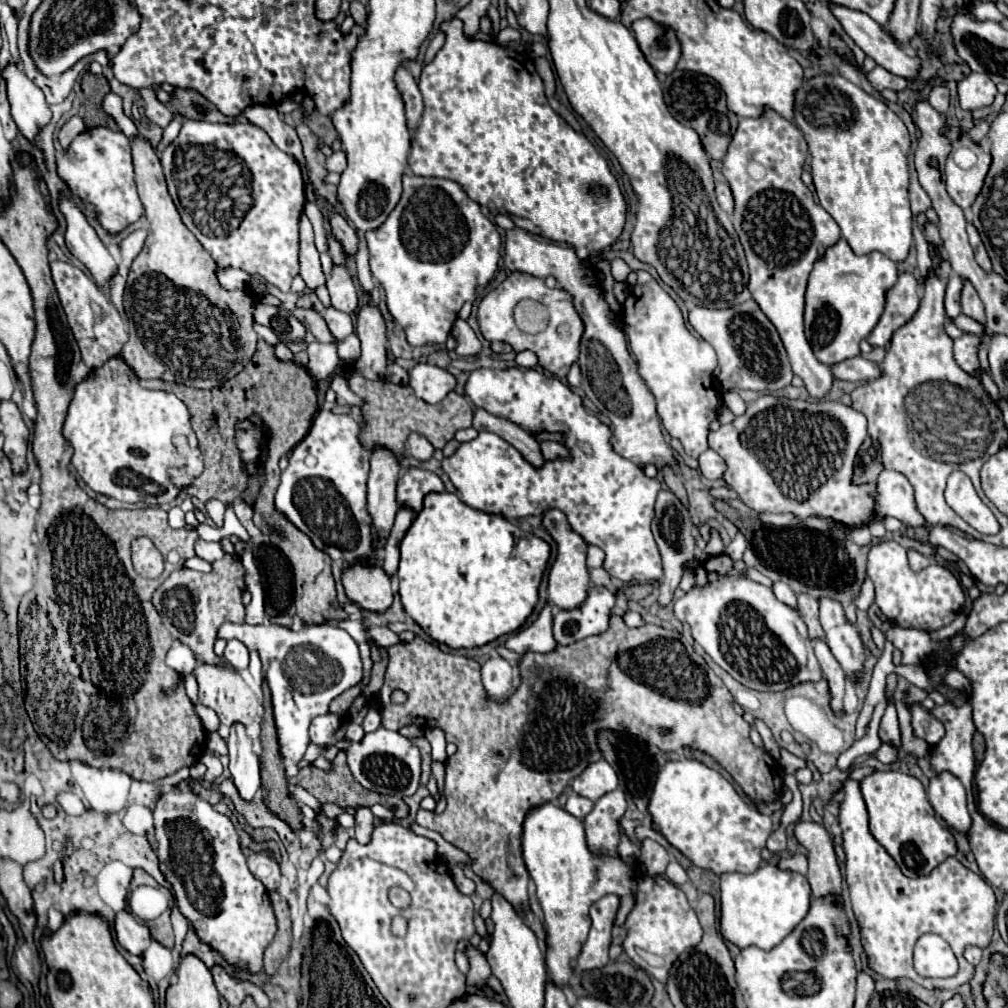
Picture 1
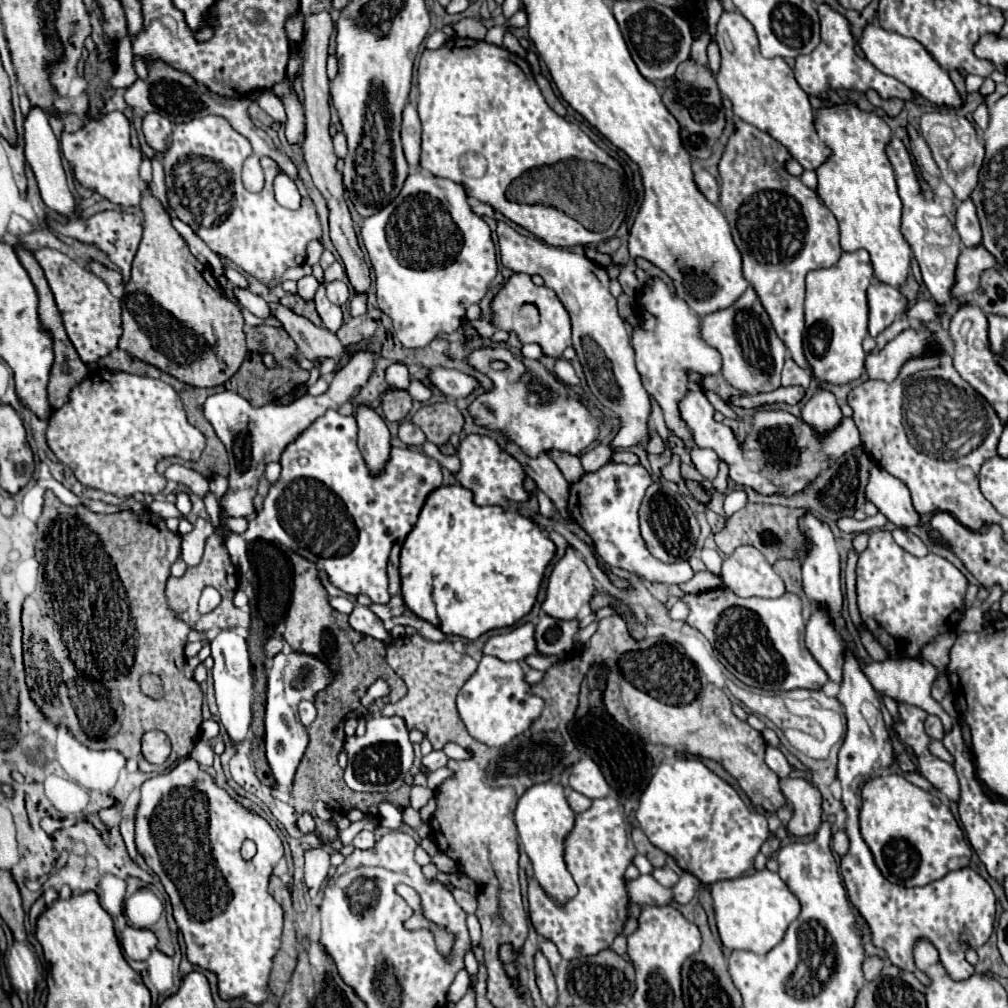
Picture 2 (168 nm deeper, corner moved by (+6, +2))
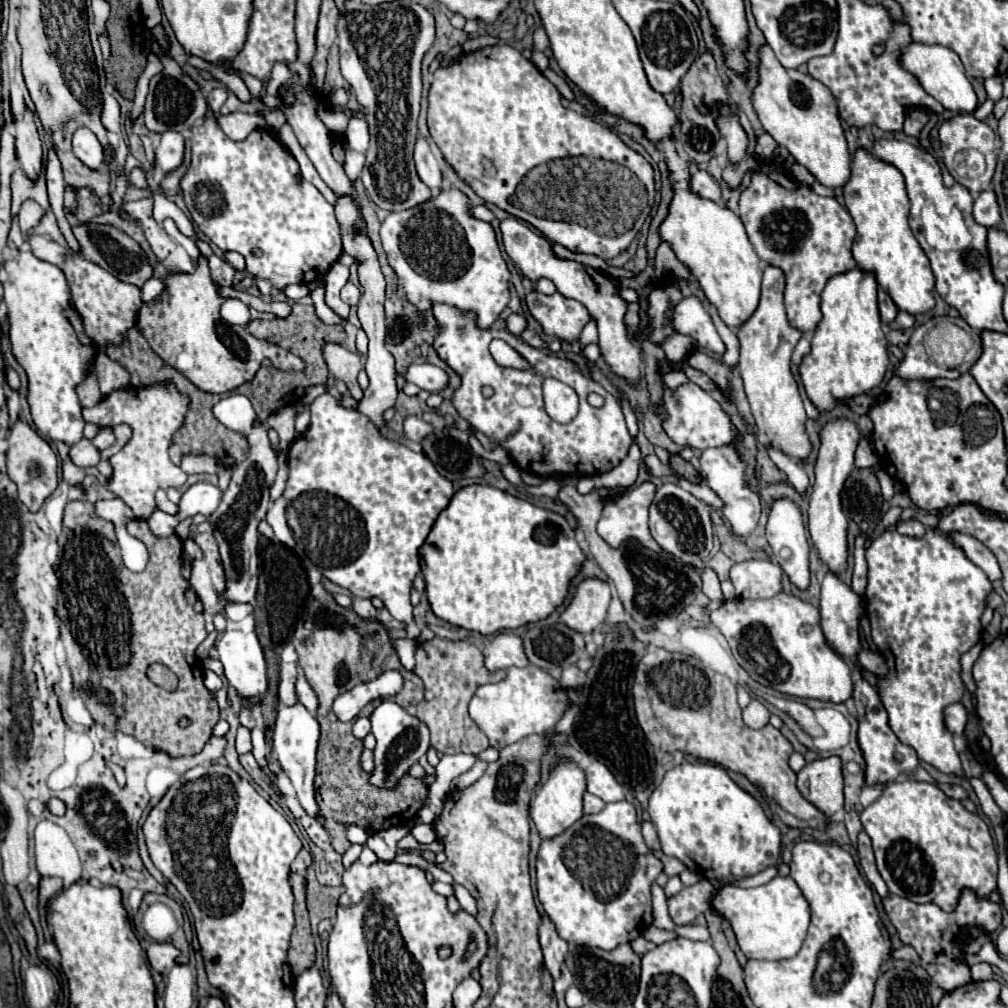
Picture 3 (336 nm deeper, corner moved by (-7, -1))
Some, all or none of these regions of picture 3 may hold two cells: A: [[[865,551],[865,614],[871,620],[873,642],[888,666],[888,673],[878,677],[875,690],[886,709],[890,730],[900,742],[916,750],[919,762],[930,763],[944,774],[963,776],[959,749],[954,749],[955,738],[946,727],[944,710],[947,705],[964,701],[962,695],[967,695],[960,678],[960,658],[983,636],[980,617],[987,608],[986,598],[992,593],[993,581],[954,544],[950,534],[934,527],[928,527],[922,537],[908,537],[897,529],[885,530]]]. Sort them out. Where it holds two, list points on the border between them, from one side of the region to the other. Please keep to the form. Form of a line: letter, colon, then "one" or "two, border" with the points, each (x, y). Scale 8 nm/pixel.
A: one

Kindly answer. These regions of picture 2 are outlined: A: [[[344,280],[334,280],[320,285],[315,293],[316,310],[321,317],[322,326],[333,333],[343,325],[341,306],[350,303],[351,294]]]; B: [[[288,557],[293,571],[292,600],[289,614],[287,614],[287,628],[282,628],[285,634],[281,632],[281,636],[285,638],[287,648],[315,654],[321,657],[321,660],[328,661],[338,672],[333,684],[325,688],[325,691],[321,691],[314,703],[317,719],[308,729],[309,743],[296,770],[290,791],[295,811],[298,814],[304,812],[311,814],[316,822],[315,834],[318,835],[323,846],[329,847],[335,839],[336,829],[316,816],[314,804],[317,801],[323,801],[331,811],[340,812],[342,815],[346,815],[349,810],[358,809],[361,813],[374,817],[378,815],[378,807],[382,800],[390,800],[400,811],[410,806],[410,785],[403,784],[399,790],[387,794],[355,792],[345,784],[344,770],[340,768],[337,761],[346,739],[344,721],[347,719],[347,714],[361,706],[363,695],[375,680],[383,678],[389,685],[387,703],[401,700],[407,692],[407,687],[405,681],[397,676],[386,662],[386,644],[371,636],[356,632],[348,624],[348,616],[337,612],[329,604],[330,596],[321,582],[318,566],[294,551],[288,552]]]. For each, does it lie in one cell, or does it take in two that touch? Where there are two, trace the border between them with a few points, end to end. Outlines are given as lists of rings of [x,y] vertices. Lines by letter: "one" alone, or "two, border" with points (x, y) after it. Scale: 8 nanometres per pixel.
A: two, border (326, 285), (326, 297), (340, 306)
B: one

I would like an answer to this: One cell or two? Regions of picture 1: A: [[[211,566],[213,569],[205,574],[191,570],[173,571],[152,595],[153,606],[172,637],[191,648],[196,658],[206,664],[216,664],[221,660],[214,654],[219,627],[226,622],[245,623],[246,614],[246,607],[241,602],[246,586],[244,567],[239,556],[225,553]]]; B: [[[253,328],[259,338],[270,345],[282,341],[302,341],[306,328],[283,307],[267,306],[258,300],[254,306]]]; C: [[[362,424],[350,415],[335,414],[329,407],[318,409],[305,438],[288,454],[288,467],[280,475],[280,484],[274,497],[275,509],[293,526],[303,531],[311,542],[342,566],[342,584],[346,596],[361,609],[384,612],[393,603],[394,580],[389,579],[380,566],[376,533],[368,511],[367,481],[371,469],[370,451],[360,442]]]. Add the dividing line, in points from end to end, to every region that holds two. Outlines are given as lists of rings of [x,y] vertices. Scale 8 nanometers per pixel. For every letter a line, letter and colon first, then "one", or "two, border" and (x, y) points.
A: one
B: two, border (254, 321), (256, 320), (262, 325), (267, 325), (280, 339)
C: two, border (379, 563), (367, 564), (363, 561), (357, 561), (342, 571)

